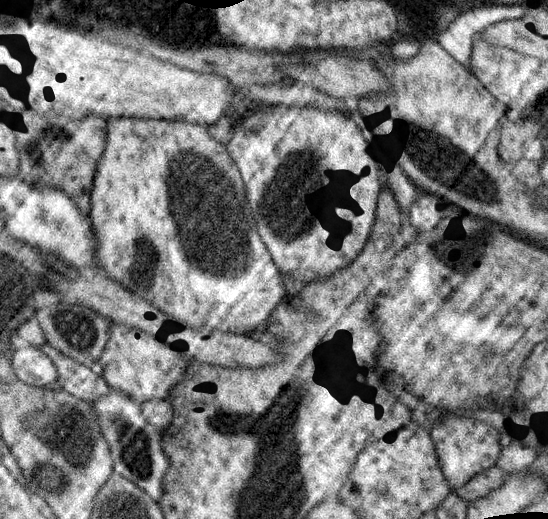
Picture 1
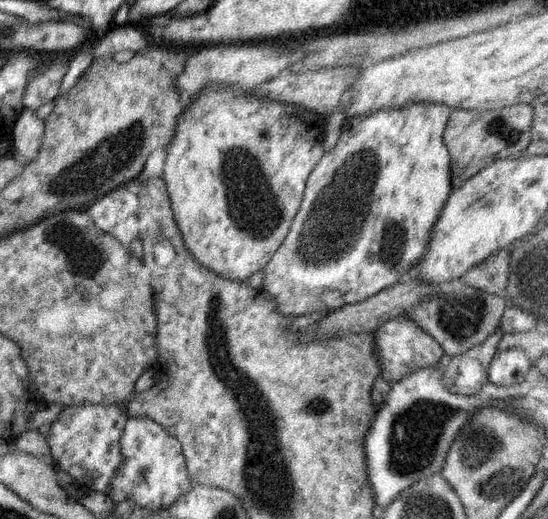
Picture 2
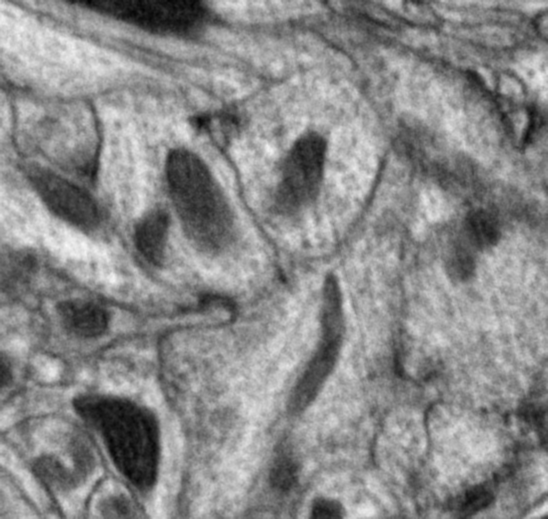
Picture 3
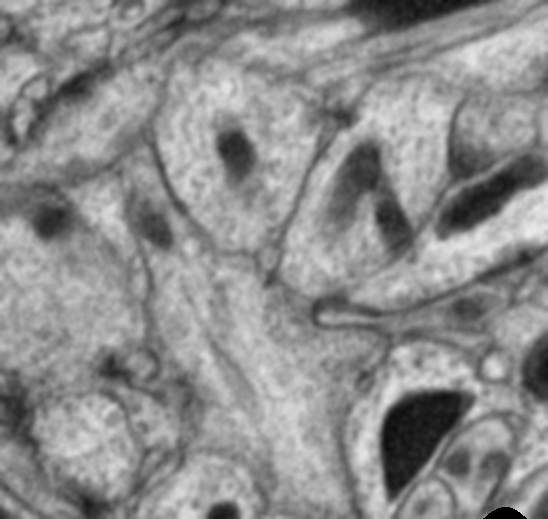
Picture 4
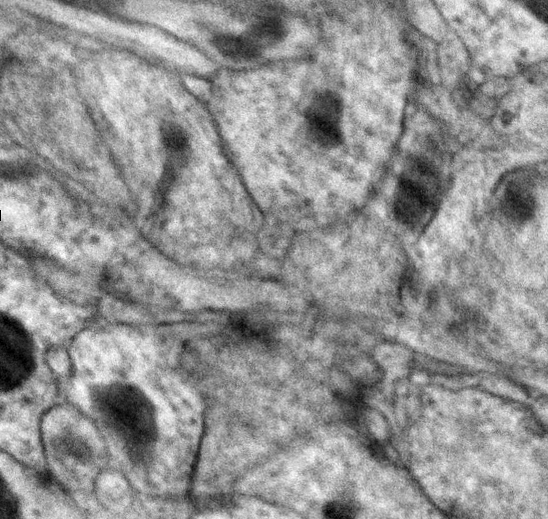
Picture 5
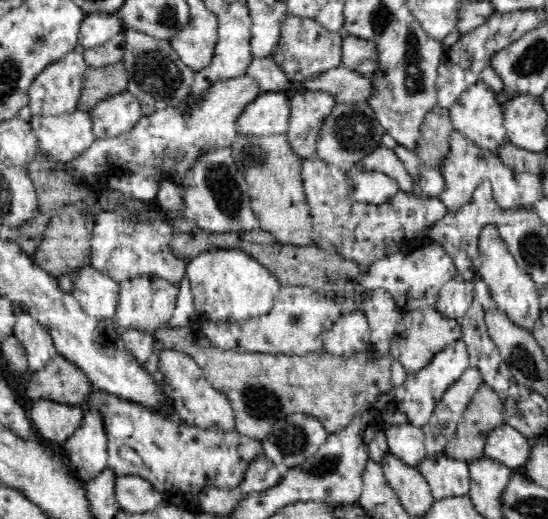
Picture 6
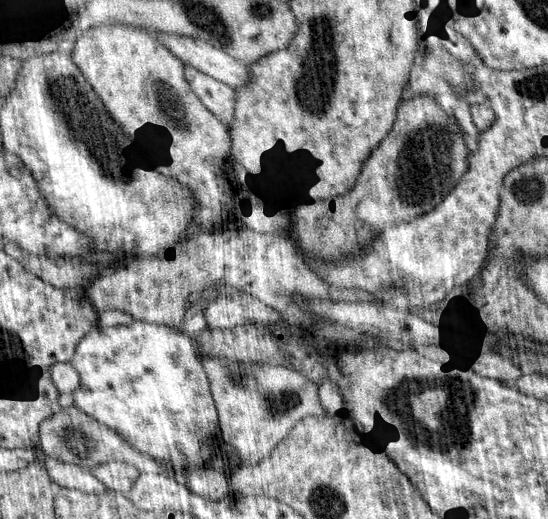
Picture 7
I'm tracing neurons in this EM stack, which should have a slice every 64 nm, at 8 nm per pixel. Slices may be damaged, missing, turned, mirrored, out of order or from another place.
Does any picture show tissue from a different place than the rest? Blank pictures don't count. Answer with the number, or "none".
6

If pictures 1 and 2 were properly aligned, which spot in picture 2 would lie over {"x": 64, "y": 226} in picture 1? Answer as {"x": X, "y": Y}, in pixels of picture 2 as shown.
{"x": 478, "y": 215}

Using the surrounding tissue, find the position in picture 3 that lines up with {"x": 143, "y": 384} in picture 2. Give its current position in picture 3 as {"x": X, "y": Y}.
{"x": 409, "y": 385}

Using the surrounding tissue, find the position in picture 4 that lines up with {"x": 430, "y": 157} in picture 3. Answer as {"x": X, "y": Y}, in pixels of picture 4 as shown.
{"x": 111, "y": 160}

